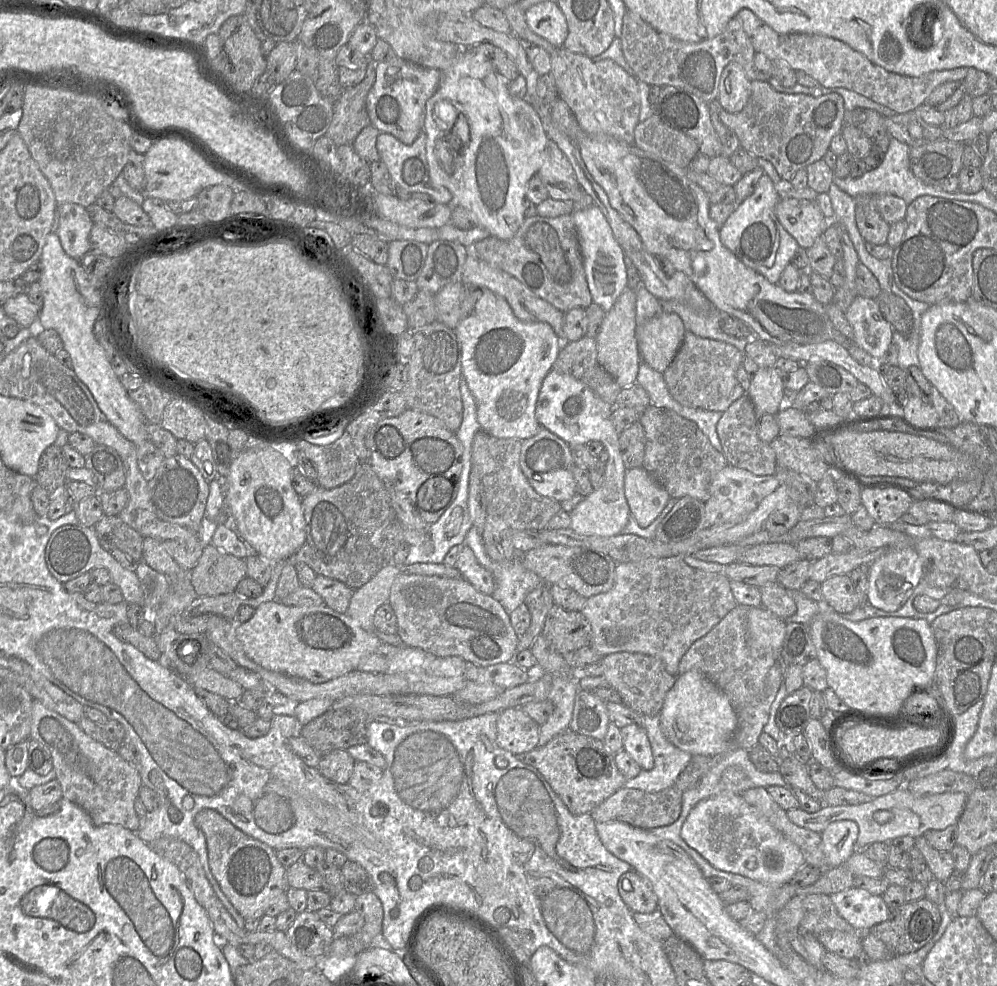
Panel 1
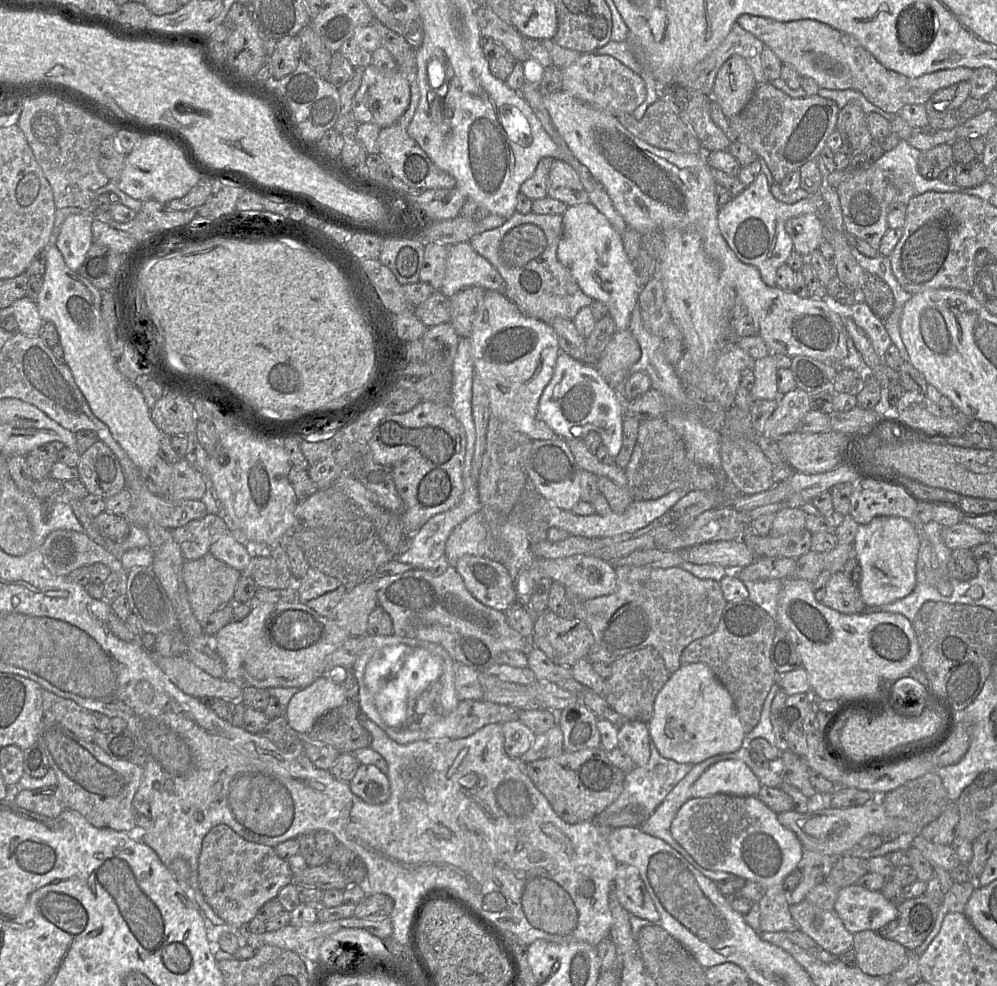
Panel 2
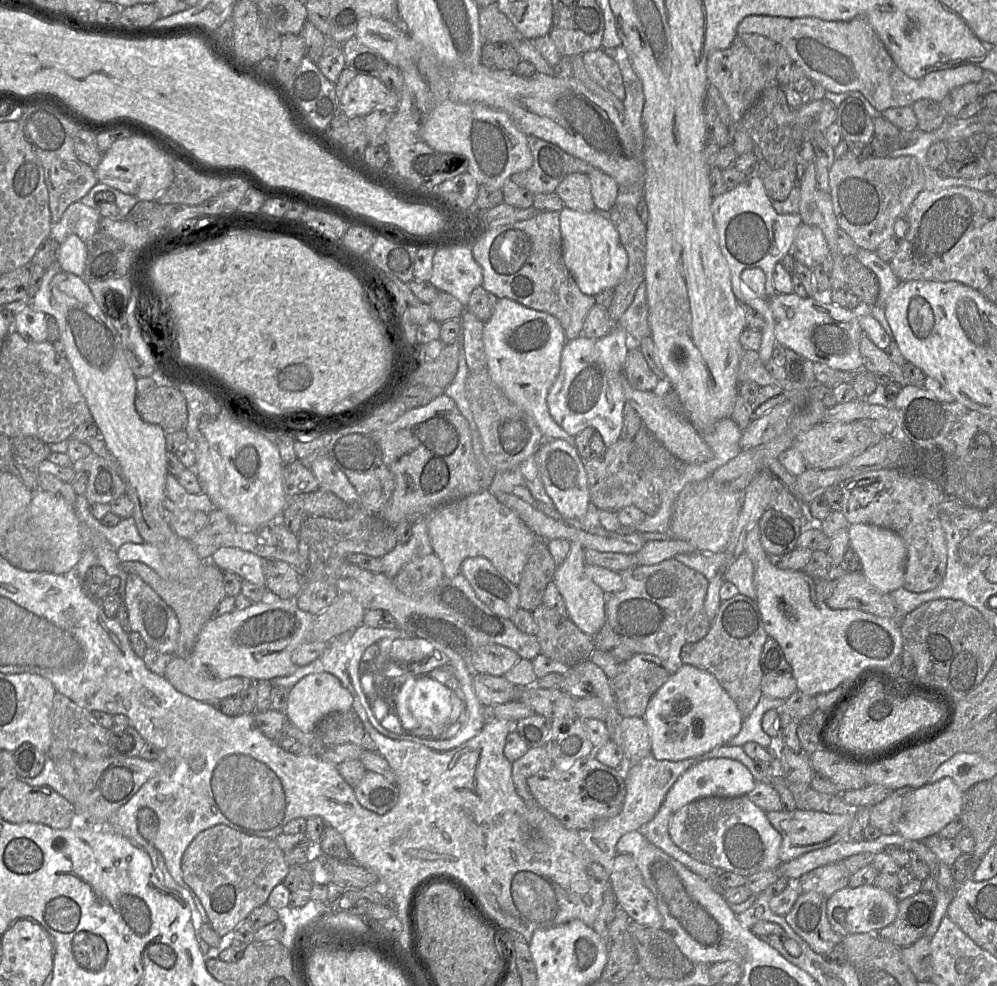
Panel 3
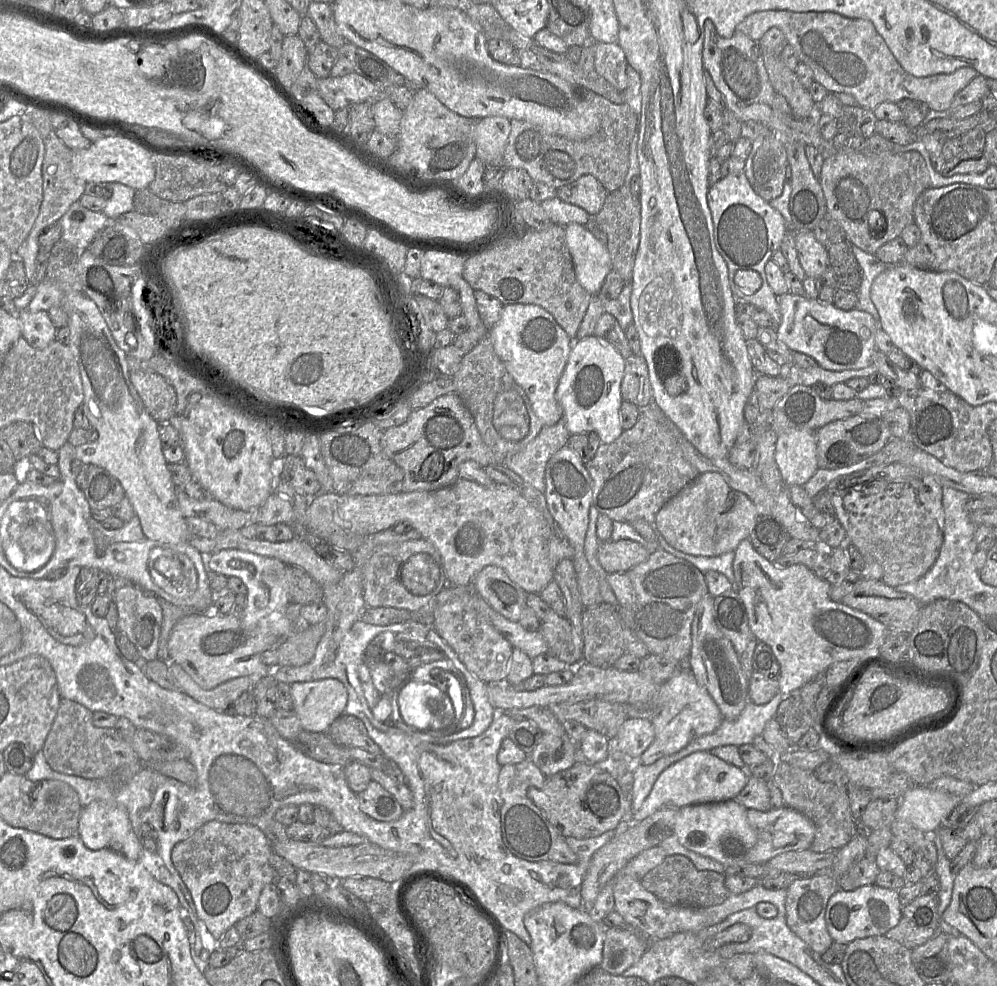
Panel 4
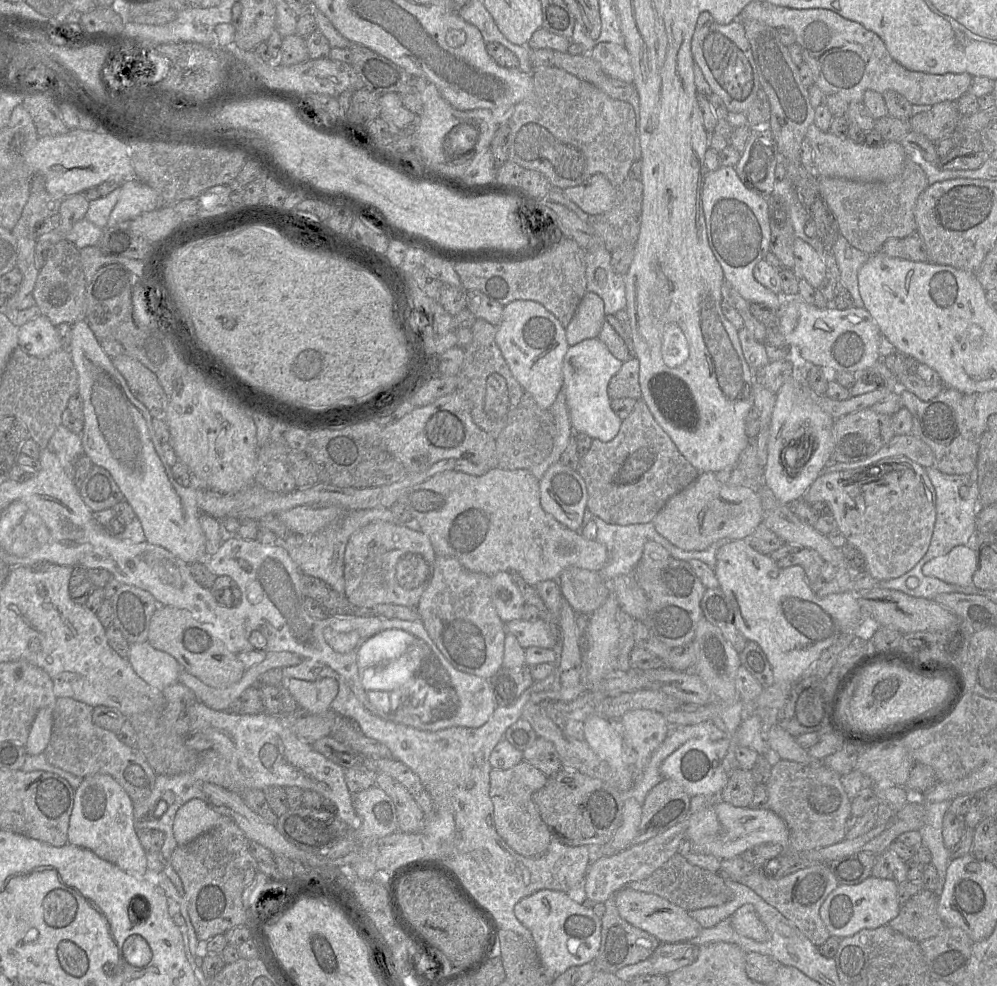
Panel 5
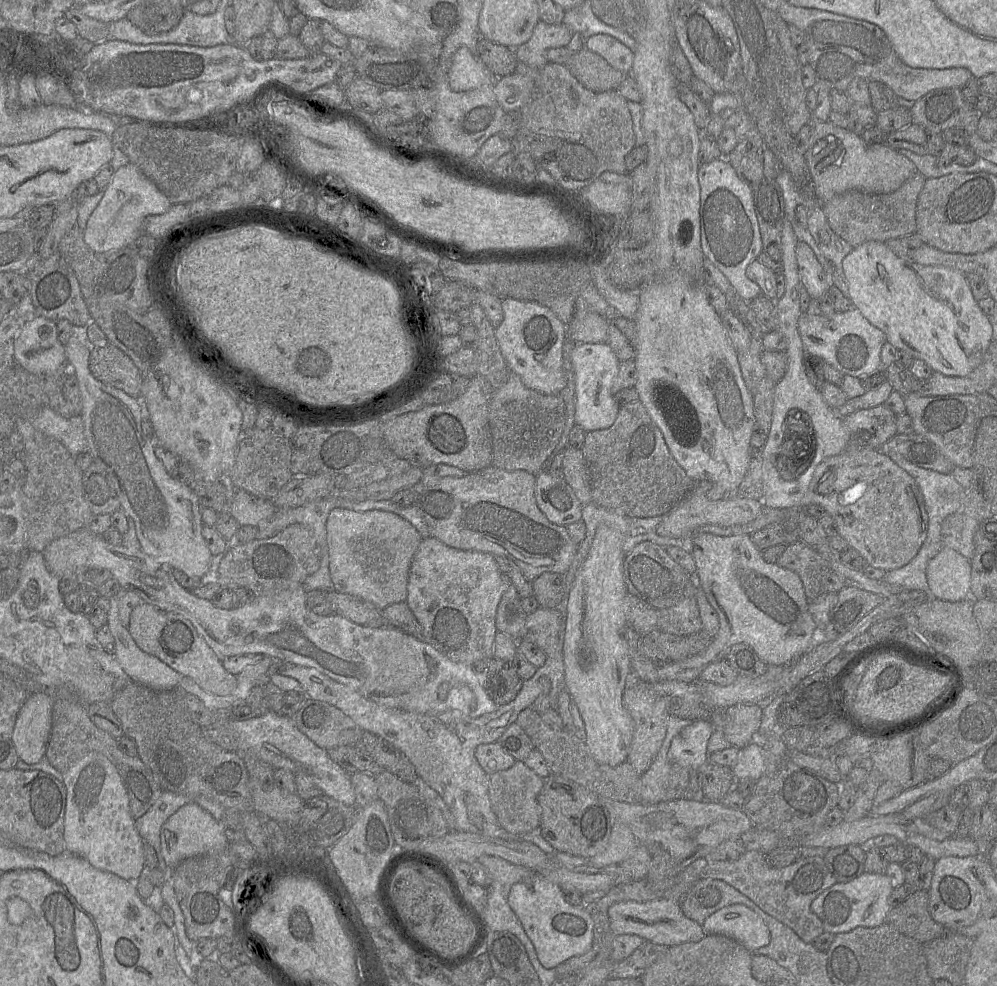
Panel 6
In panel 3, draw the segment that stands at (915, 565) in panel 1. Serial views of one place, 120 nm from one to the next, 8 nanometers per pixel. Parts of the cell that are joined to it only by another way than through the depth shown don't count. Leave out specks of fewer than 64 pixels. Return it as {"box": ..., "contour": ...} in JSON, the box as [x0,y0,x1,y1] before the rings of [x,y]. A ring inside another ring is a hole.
{"box":[848,523,907,594],"contour":[[[860,523],[849,525],[848,535],[849,546],[861,561],[862,574],[873,587],[885,594],[903,587],[907,550],[901,536],[889,529]]]}

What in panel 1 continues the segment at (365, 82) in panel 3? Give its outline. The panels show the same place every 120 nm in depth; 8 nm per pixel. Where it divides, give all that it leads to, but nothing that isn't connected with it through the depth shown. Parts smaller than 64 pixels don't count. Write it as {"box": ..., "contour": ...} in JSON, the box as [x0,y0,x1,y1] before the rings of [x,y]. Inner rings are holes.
{"box":[366,57,442,144],"contour":[[[395,57],[375,64],[376,78],[366,106],[371,120],[380,132],[394,135],[404,144],[412,144],[423,130],[425,106],[439,88],[442,71],[427,68]]]}

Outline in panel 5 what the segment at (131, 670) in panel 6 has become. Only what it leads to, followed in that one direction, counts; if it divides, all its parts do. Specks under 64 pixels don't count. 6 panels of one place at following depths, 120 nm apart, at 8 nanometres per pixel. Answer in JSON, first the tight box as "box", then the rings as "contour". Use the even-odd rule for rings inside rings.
{"box":[127,641,181,691],"contour":[[[147,641],[130,644],[127,660],[141,679],[160,691],[177,683],[179,680],[181,666],[177,660],[168,653],[153,648]]]}

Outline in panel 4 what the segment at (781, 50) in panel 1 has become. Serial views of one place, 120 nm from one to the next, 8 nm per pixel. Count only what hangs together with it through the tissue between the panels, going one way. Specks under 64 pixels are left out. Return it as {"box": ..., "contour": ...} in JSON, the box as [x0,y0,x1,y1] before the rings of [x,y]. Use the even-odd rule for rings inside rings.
{"box":[736,10,978,112],"contour":[[[763,10],[748,15],[736,26],[737,32],[755,41],[759,41],[770,28],[783,32],[800,62],[811,68],[814,81],[829,93],[853,96],[858,106],[871,111],[883,102],[898,103],[912,99],[927,104],[931,110],[949,112],[955,95],[978,75],[970,67],[925,77],[911,75],[898,63],[869,20],[849,18],[836,12]]]}

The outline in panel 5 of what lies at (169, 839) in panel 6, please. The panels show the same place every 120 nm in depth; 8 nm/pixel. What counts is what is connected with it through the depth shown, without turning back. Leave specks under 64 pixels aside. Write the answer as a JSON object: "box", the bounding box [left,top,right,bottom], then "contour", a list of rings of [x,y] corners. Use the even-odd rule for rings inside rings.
{"box":[173,799,222,846],"contour":[[[191,799],[177,811],[173,835],[178,846],[186,845],[221,823],[222,816],[201,799]]]}

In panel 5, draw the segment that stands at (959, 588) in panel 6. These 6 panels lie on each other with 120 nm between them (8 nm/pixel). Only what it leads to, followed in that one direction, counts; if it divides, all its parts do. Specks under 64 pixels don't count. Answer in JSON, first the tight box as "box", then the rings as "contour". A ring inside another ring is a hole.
{"box":[922,545,977,587],"contour":[[[959,545],[927,562],[922,572],[925,576],[938,578],[948,584],[966,587],[972,585],[977,567],[977,553],[969,546]]]}

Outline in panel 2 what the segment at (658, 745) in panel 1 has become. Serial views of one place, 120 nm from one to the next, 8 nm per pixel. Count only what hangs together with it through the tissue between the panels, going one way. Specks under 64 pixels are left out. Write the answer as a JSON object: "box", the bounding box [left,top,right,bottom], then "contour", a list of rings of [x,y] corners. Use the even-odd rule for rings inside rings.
{"box":[604,738,695,821],"contour":[[[650,738],[650,758],[648,763],[645,766],[635,767],[625,774],[620,795],[604,811],[614,814],[623,809],[637,810],[644,816],[645,821],[694,765],[695,764],[678,763],[672,759],[664,758]]]}

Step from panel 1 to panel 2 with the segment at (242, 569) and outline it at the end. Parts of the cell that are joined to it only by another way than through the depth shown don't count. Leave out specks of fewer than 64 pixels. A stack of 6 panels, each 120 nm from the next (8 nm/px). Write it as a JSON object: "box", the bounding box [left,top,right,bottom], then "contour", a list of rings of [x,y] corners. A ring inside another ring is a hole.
{"box":[182,552,242,627],"contour":[[[209,552],[199,559],[186,560],[182,568],[182,576],[193,613],[203,627],[213,612],[233,601],[234,592],[242,572],[215,558]]]}

